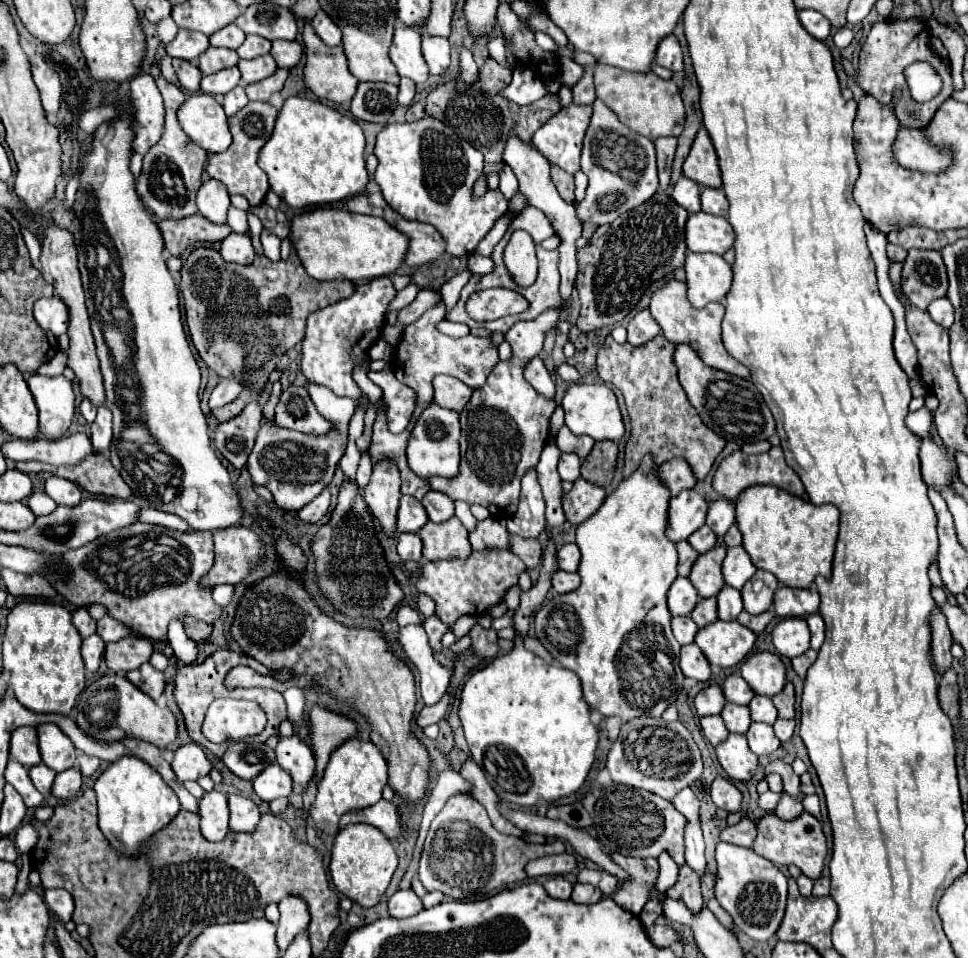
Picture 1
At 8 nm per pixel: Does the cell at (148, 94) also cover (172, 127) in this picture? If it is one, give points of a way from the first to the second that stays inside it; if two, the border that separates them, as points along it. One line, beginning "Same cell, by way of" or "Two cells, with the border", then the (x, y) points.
Two cells, with the border (144, 156), (154, 144), (158, 143), (158, 140), (161, 140), (162, 130), (165, 126), (166, 111), (164, 101), (157, 87), (155, 77)

